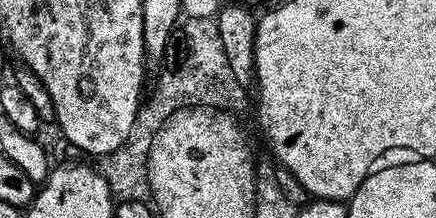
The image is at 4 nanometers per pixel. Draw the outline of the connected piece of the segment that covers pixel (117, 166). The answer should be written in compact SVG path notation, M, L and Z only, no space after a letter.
M213 18L185 19L182 30L186 34L188 53L182 66L165 71L165 76L156 84L156 93L147 97L146 103L140 107L134 118L134 126L130 130L130 138L118 146L103 161L102 171L116 202L148 202L152 198L152 187L148 177L148 159L150 146L162 130L168 119L181 108L219 108L221 110L237 110L244 104L245 89L235 78L227 61L225 47L219 33L217 21Z

